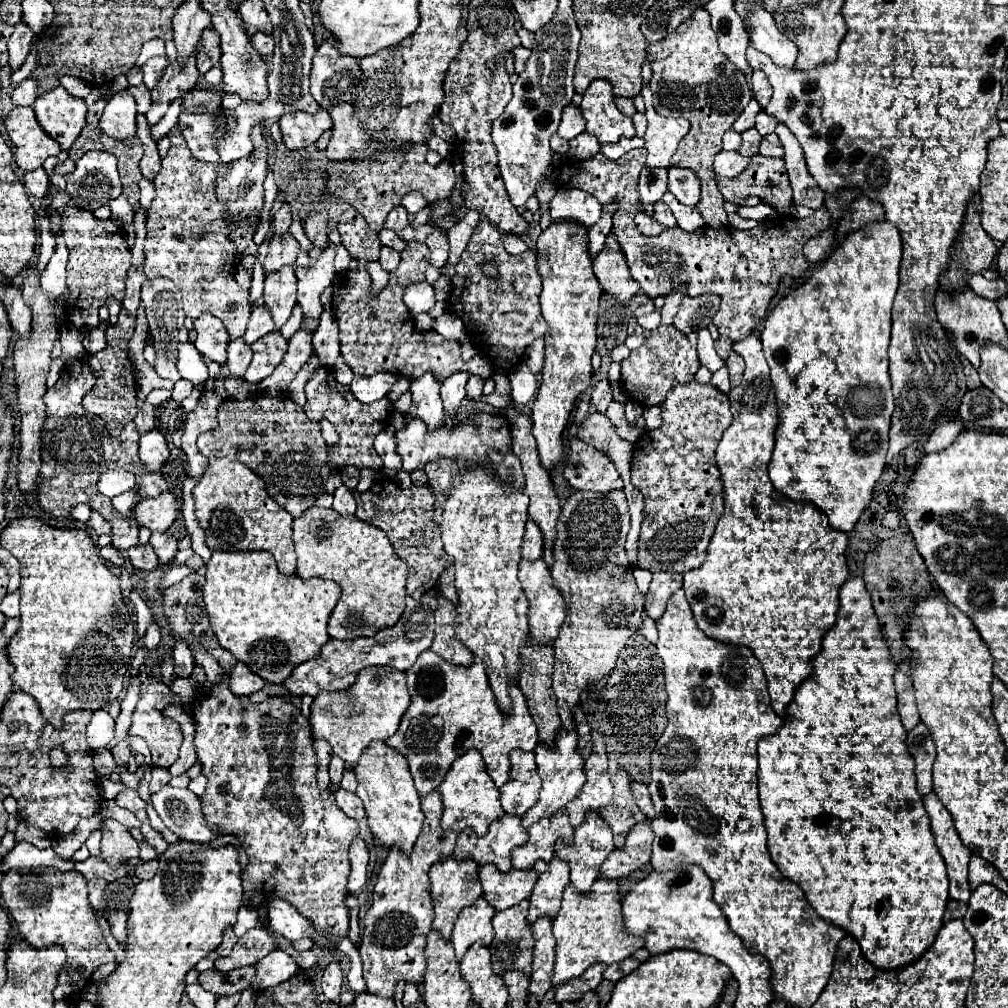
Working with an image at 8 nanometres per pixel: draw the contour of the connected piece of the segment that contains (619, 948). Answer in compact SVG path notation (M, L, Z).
M599 877L592 890L582 896L574 892L574 888L566 888L562 896L562 906L552 924L552 934L556 938L556 962L552 974L552 986L562 986L574 976L580 976L594 962L602 962L606 966L614 962L622 962L632 956L634 950L644 946L642 938L628 936L622 924L621 896L617 880Z

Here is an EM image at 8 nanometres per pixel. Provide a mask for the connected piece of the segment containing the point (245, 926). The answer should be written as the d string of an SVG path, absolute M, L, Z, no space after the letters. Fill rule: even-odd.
M242 906L240 912L238 912L238 920L236 920L236 924L234 924L236 936L242 936L246 930L254 928L258 922L260 922L260 918L258 918L256 910L254 910L254 908L248 908L248 906Z

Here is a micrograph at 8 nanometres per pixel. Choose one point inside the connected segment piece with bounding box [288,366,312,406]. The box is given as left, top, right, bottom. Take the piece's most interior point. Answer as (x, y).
(296, 389)

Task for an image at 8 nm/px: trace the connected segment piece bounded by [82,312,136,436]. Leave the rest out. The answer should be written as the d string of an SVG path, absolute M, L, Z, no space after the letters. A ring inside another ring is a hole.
M126 312L120 314L120 322L106 328L106 348L98 352L98 360L94 364L94 372L98 374L98 380L94 388L84 396L82 406L100 416L106 424L106 430L110 436L120 436L126 422L130 422L136 414L136 378L134 378L134 366L128 358L124 358L122 350L128 350L128 340L134 332L134 318L128 318Z

